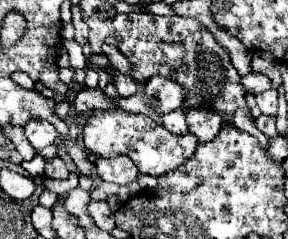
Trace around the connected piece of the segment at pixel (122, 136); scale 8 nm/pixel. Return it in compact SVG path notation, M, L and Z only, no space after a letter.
M119 111L89 113L85 129L83 129L83 143L91 153L99 157L127 155L133 159L133 163L137 165L141 173L155 175L155 177L187 161L187 157L191 157L191 153L197 147L197 139L191 133L173 135L163 125L147 125L145 117L139 117L133 113L119 113Z

